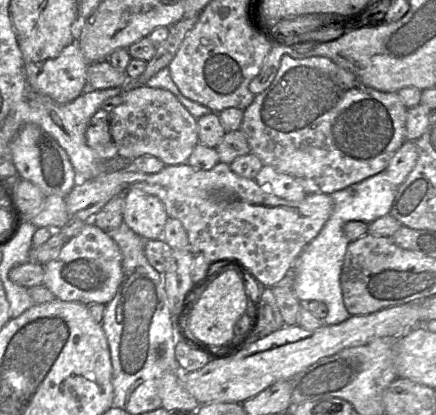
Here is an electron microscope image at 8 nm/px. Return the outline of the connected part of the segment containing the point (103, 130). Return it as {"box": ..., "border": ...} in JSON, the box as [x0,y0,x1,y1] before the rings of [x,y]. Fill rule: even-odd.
{"box":[86,109,118,160],"border":[[[99,109],[90,119],[86,130],[87,145],[102,160],[118,156],[110,134],[109,112]]]}

